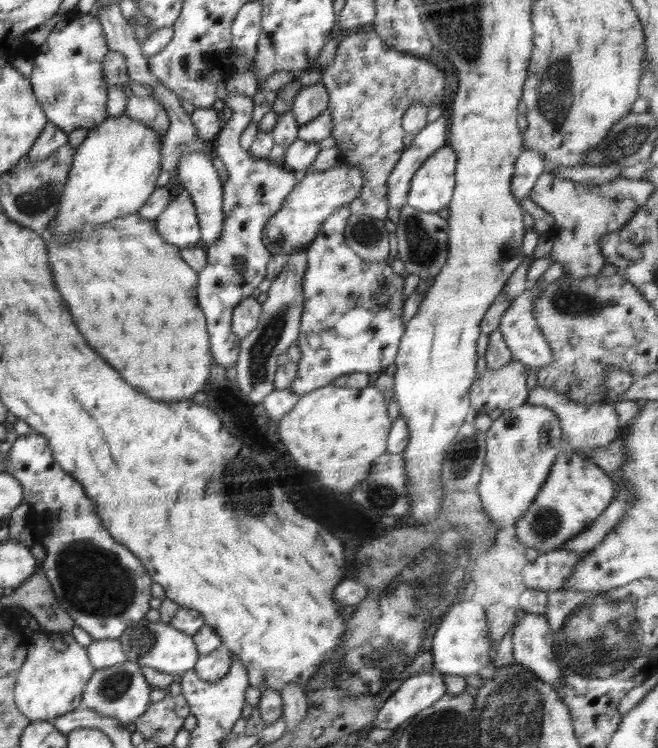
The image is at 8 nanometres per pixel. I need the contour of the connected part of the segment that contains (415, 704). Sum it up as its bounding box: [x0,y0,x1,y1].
[373,668,447,730]

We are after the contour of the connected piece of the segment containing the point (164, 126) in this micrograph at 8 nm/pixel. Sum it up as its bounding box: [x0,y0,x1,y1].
[125,92,170,137]

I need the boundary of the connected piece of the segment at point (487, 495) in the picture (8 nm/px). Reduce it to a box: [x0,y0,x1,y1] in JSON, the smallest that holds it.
[476,403,566,529]

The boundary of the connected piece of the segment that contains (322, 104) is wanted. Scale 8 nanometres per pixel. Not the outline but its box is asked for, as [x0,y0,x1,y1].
[291,83,328,126]

